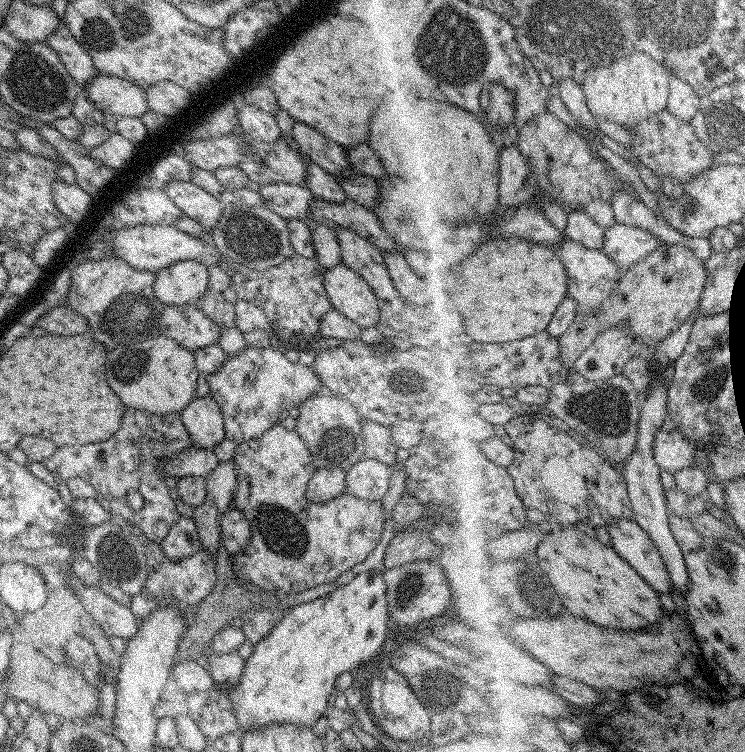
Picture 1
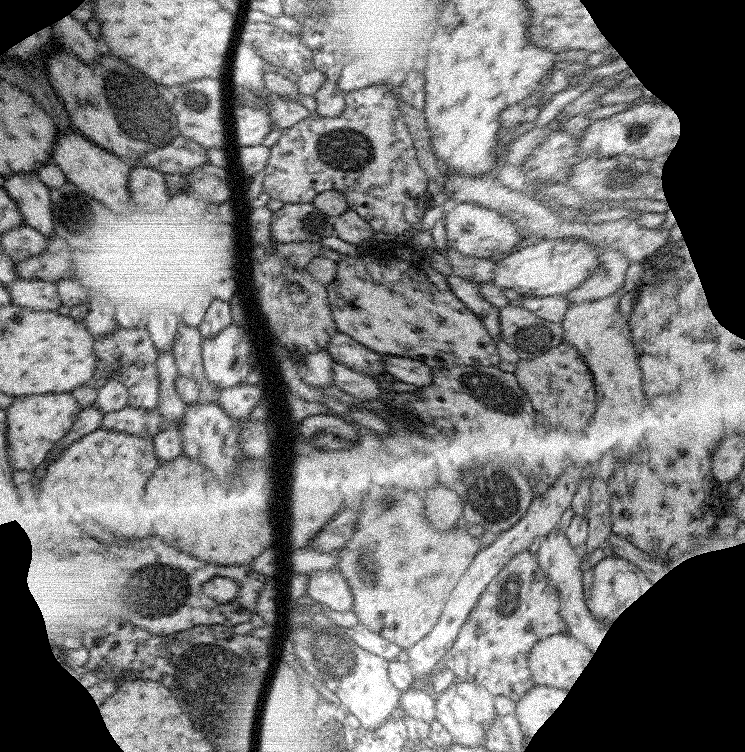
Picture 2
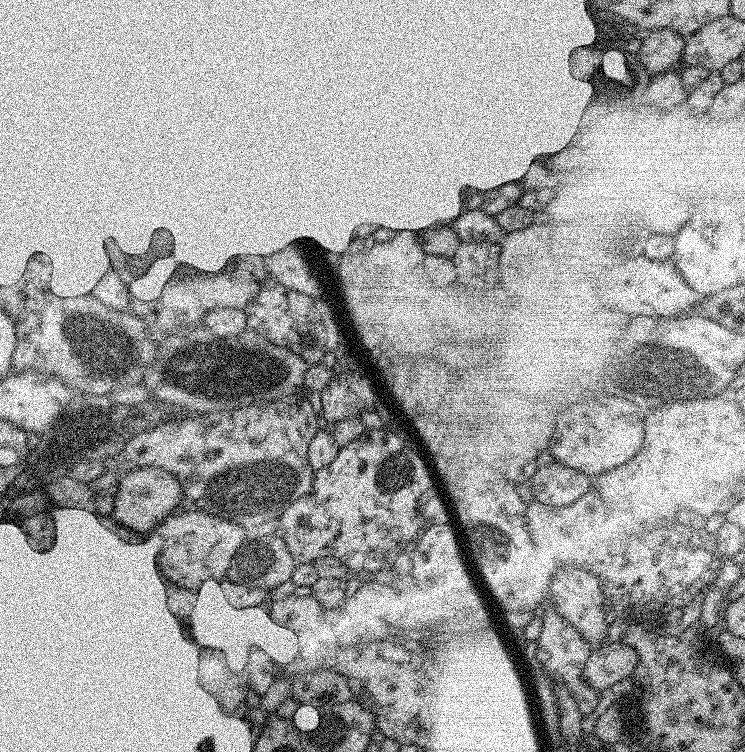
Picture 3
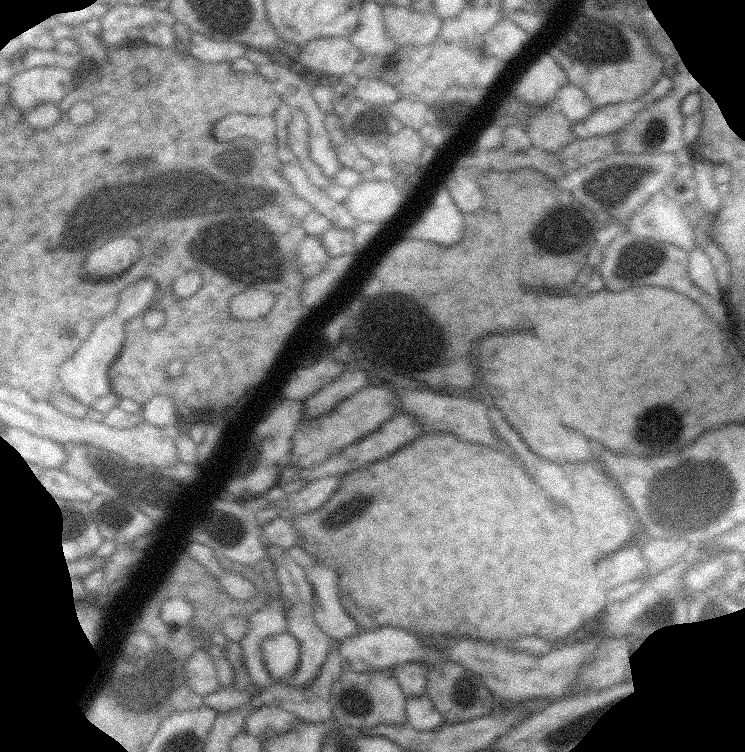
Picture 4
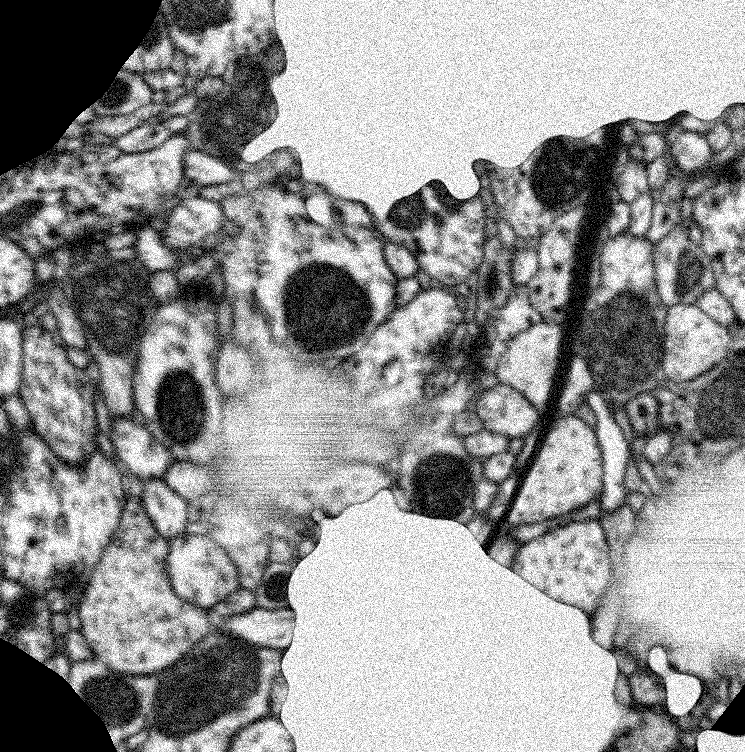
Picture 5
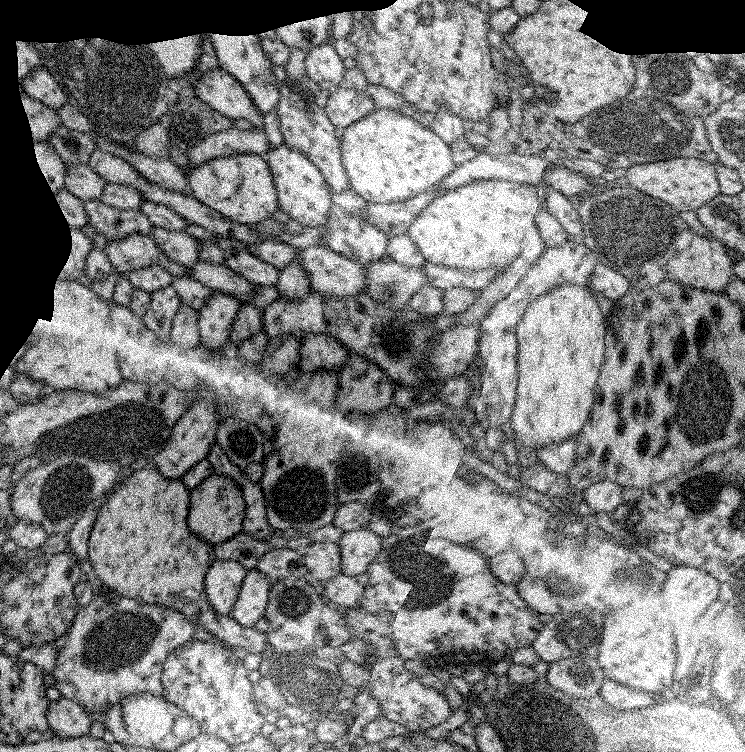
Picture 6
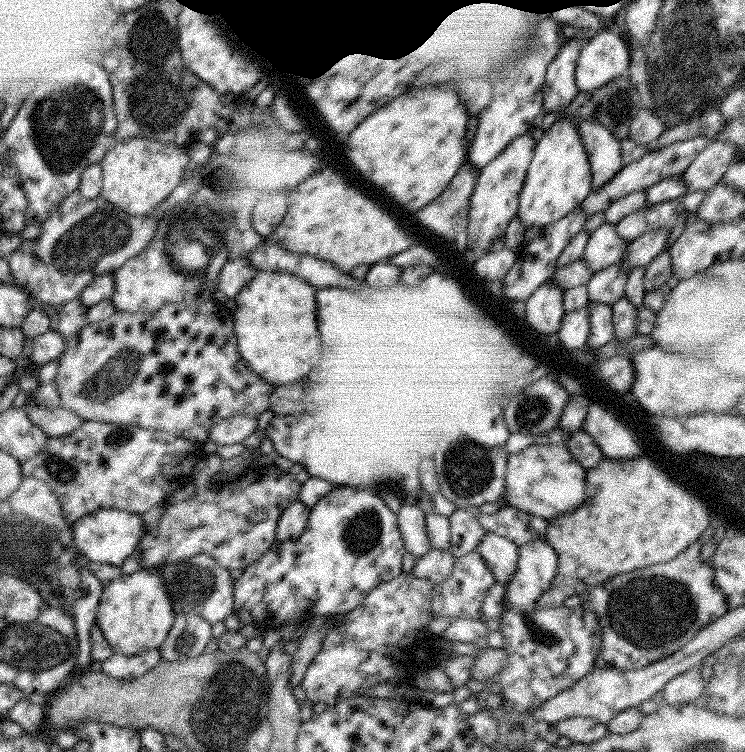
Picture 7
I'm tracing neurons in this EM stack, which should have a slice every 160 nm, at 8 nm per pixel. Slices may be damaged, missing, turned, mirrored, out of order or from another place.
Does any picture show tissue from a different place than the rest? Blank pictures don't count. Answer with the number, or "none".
4

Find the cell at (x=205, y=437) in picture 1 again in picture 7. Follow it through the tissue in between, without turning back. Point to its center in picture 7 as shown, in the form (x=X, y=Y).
(x=547, y=651)

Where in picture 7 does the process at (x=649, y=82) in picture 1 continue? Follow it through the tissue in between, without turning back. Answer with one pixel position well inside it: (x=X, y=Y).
(x=139, y=175)

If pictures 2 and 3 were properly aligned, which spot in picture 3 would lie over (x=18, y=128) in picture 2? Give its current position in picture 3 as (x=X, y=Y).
(x=695, y=262)

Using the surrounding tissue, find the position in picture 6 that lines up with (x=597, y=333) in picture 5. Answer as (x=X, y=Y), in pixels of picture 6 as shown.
(x=638, y=253)

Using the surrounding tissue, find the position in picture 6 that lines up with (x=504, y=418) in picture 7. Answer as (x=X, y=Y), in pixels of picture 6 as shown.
(x=265, y=450)

